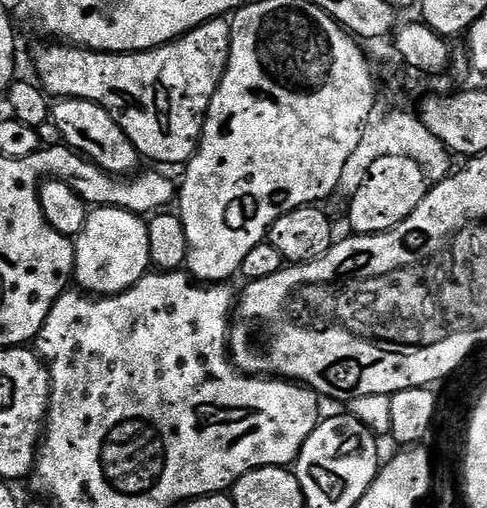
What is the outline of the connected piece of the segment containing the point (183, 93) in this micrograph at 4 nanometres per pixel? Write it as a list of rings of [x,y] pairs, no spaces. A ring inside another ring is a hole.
[[[220,18],[202,24],[192,32],[148,52],[92,52],[90,48],[72,46],[67,42],[51,42],[35,56],[35,72],[38,83],[51,98],[64,100],[88,100],[101,106],[111,115],[113,122],[125,130],[129,142],[138,150],[144,161],[152,160],[152,165],[179,164],[187,161],[199,149],[199,139],[203,136],[203,120],[211,105],[213,94],[219,88],[221,78],[227,69],[227,59],[231,49],[230,19]]]

